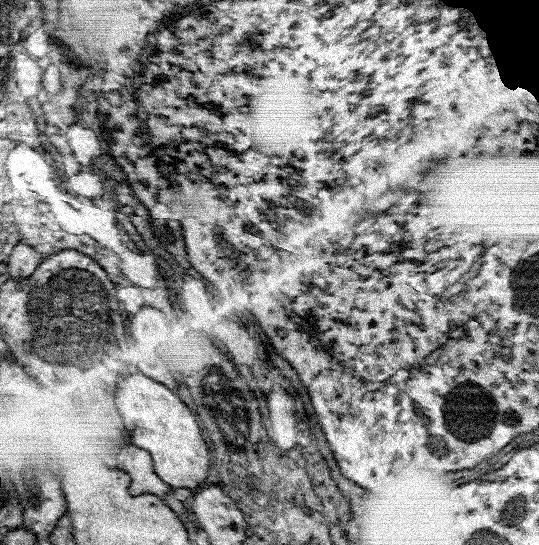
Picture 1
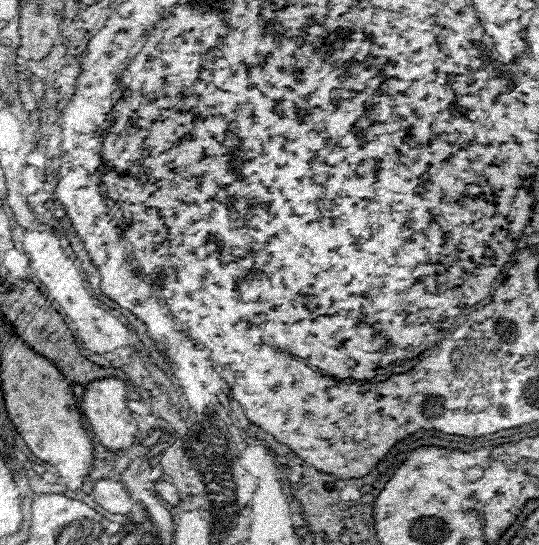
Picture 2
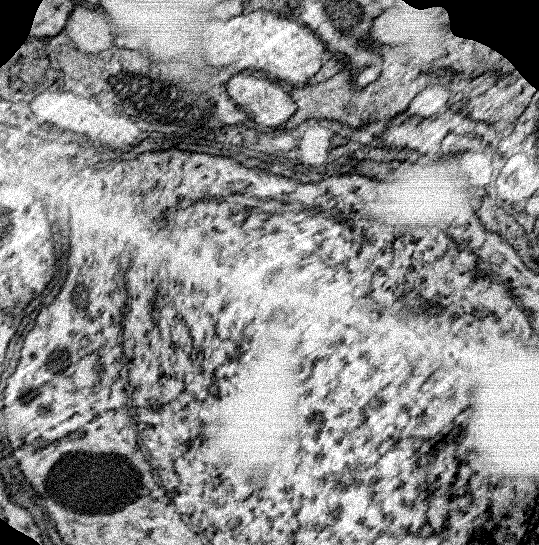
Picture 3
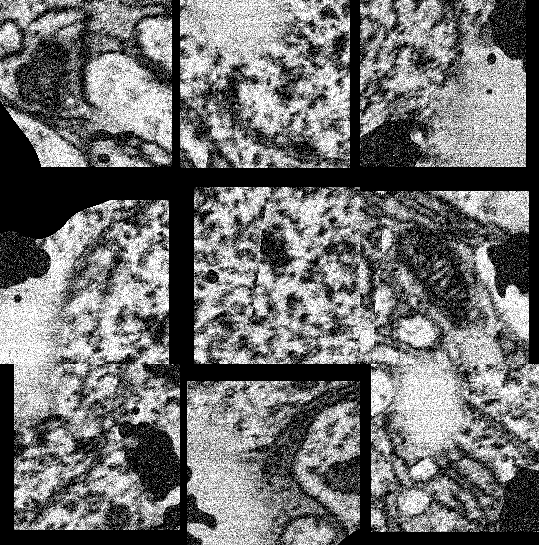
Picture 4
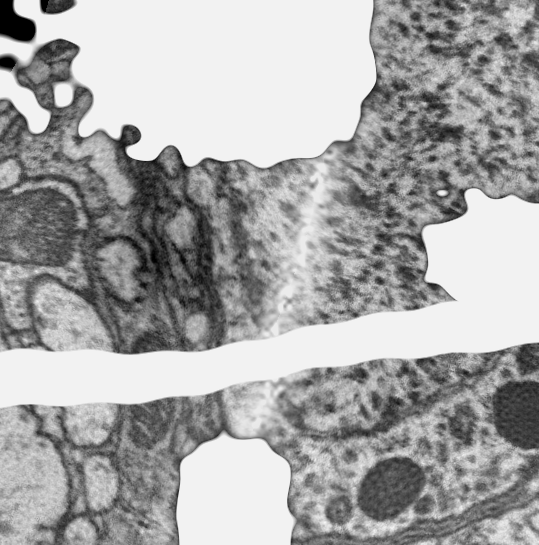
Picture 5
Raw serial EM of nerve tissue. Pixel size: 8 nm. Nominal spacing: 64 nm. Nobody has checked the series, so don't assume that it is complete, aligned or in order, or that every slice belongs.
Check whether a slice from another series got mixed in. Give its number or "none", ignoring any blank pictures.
none

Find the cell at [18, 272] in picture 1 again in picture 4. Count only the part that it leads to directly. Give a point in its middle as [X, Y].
[9, 40]

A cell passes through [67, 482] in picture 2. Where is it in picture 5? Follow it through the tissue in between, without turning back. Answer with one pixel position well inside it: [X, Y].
[70, 326]

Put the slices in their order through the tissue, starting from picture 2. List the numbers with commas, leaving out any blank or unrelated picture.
2, 3, 4, 5, 1

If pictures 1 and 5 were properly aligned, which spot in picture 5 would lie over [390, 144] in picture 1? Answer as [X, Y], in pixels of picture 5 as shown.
[452, 163]

